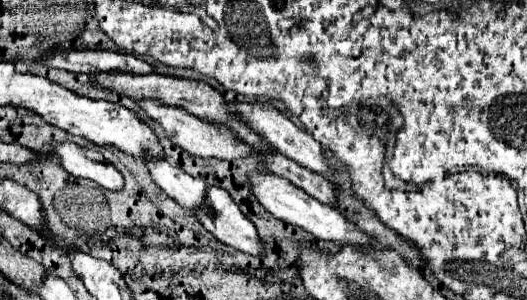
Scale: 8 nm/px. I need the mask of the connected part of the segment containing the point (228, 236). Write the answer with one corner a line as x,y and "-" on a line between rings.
209,187
205,203
195,211
195,215
221,243
257,257
265,253
265,243
259,239
255,225
221,187

